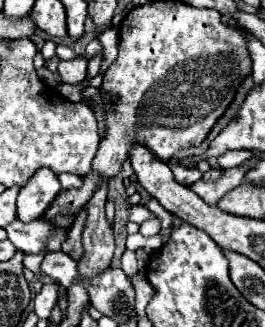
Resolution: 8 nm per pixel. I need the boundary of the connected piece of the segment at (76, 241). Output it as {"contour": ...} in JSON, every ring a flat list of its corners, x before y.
{"contour":[[83,210,83,216,79,216,79,224,75,224,75,228,69,232,61,252,65,254,71,254,73,260,81,260,79,256,83,256,83,244,81,244,81,232,83,232,83,224,85,224,85,210]]}

